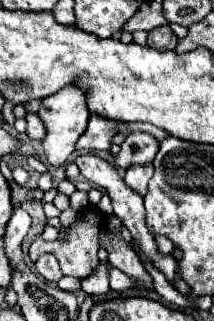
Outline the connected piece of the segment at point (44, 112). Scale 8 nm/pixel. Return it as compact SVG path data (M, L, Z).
M67 84L65 88L61 88L61 92L57 92L53 96L47 96L41 102L39 116L41 116L41 120L45 122L45 128L47 128L47 136L43 140L47 162L51 166L63 166L69 160L69 156L73 154L75 142L85 132L89 116L91 116L89 108L87 108L87 92L81 90L81 86L77 86L77 84Z

